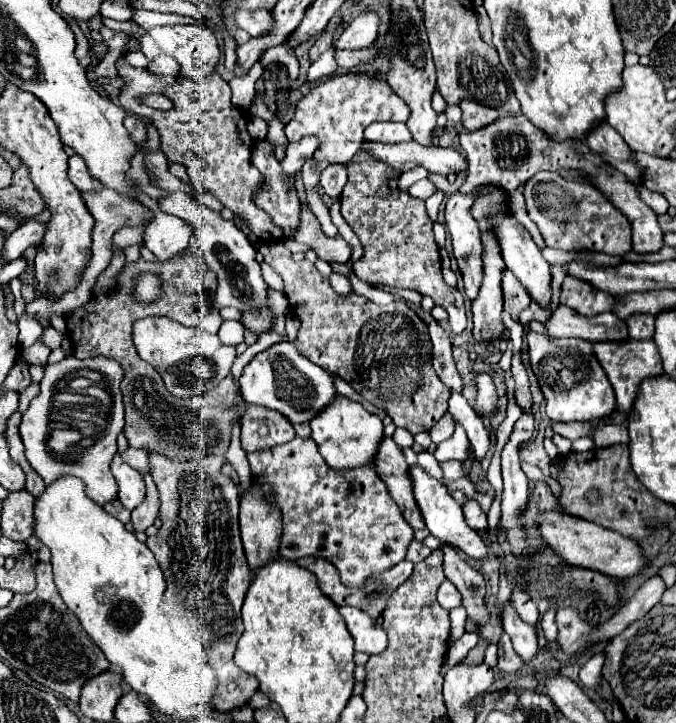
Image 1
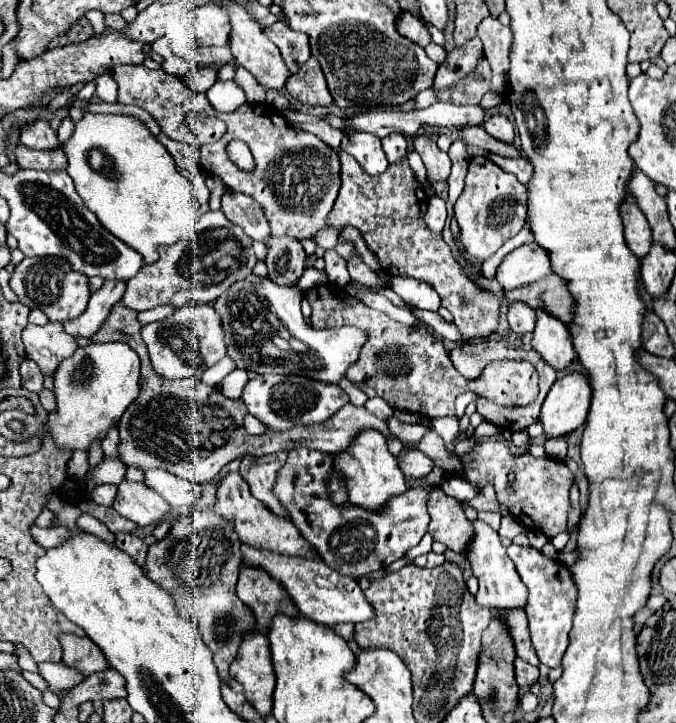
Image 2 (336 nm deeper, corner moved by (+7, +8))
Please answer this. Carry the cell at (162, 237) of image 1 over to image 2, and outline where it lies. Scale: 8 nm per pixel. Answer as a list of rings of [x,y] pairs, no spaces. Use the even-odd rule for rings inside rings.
[[[105,282],[101,290],[91,294],[85,312],[77,316],[77,320],[69,320],[69,324],[63,324],[65,332],[71,336],[91,338],[105,324],[111,308],[121,300],[123,292],[125,292],[125,284]]]

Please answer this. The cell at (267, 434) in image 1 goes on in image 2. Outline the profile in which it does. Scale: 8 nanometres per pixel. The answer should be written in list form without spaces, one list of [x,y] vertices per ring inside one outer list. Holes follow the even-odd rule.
[[[277,452],[277,454],[269,454],[269,456],[261,456],[261,458],[243,456],[239,472],[245,478],[245,482],[249,484],[249,490],[257,500],[261,500],[273,514],[289,520],[289,512],[277,500],[277,496],[271,492],[285,460],[287,460],[287,452]]]

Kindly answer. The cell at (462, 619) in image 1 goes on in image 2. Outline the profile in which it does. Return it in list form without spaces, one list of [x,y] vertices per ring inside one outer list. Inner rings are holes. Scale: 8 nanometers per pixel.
[[[475,520],[473,528],[475,528],[475,538],[473,544],[469,544],[467,558],[471,562],[473,574],[479,580],[479,592],[475,594],[477,604],[487,608],[525,608],[529,592],[525,590],[525,584],[517,576],[515,564],[513,560],[509,560],[505,546],[499,540],[499,534],[481,520]]]

